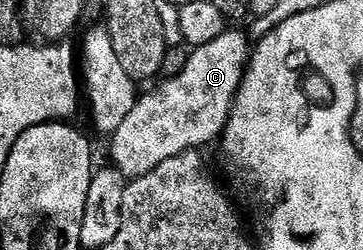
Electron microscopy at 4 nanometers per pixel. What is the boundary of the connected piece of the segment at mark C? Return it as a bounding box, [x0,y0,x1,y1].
[112,30,251,178]

